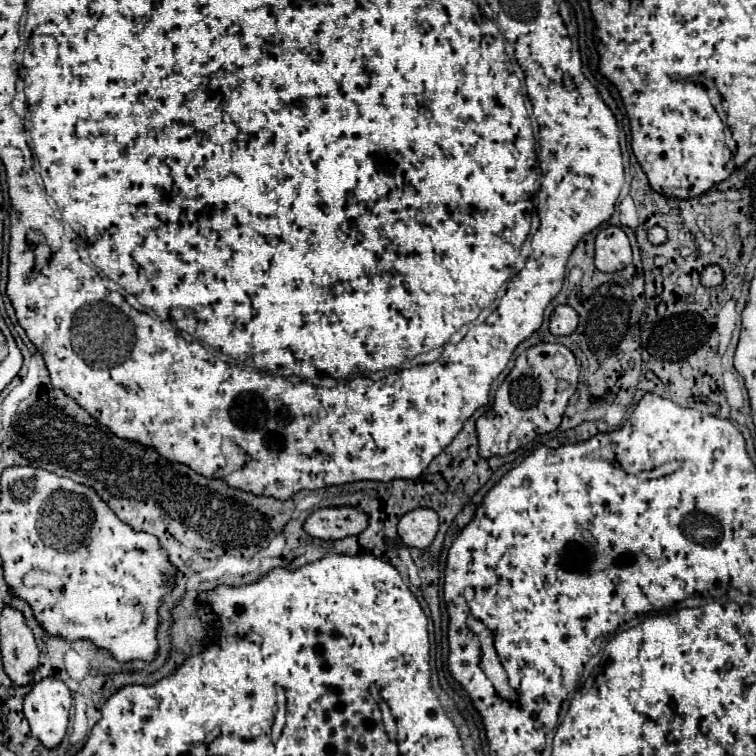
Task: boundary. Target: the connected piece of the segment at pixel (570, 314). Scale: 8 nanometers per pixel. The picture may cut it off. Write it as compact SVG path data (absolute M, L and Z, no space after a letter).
M558 305L550 317L550 333L560 337L560 335L570 335L576 331L578 325L578 315L570 305Z

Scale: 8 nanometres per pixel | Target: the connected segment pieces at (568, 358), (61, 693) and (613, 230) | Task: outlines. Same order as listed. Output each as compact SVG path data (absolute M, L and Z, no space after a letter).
M540 343L526 349L516 359L514 369L508 373L504 383L498 387L492 409L480 415L476 421L480 455L484 459L494 455L510 455L534 437L558 429L576 385L578 365L566 345Z
M58 679L38 681L24 697L24 717L46 747L56 747L64 739L70 707L72 695Z
M604 227L596 235L594 265L602 273L614 273L632 263L630 241L622 227Z

